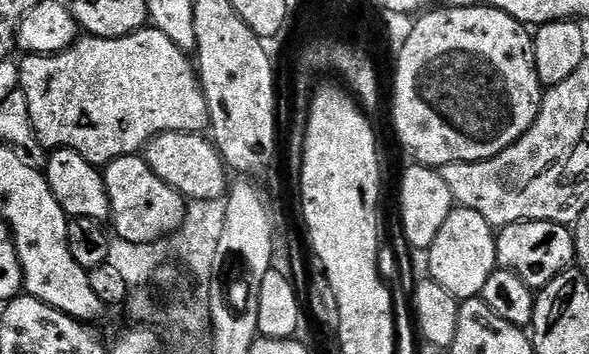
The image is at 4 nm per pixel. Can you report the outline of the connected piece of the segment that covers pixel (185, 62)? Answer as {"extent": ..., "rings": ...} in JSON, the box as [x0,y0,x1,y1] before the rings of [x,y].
{"extent":[18,28,210,168],"rings":[[[143,28],[137,30],[134,34],[129,34],[124,39],[126,46],[126,58],[66,58],[70,56],[26,56],[23,62],[20,62],[18,71],[18,81],[24,96],[28,100],[28,116],[34,129],[37,141],[43,142],[49,148],[66,147],[75,150],[91,163],[91,165],[102,168],[107,162],[115,162],[117,158],[123,158],[129,154],[138,154],[158,134],[167,133],[169,130],[202,132],[207,129],[210,121],[210,110],[206,106],[206,93],[202,91],[199,71],[195,63],[188,59],[187,51],[181,50],[176,43],[168,40],[164,32],[153,28]]]}

